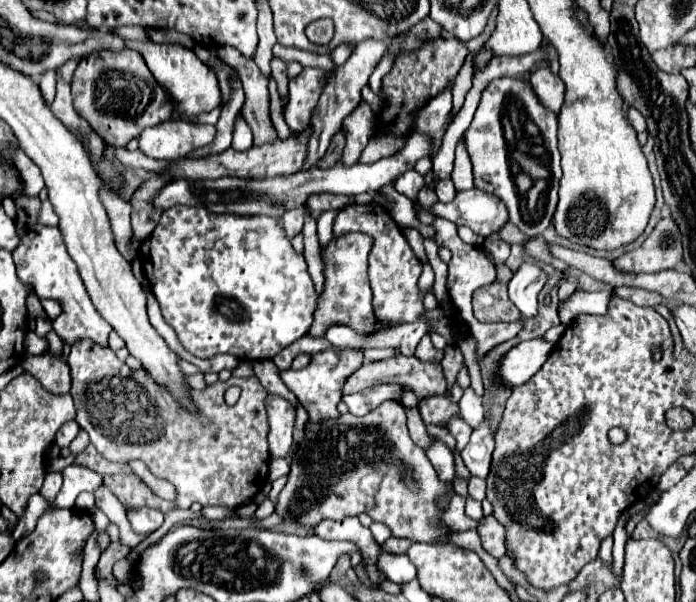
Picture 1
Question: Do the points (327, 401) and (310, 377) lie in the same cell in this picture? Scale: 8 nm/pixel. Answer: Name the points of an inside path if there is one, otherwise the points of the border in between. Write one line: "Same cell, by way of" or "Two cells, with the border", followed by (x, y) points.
Same cell, by way of (324, 401)

